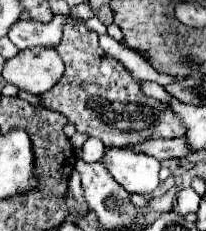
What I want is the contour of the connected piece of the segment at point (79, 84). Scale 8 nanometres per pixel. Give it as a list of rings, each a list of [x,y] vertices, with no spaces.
[[[83,23],[65,25],[57,53],[65,61],[65,75],[41,97],[41,101],[47,109],[63,113],[69,123],[77,125],[77,131],[99,137],[107,147],[127,147],[147,139],[173,139],[185,135],[185,125],[173,115],[173,109],[167,103],[145,97],[141,81],[133,79],[115,57],[107,55],[99,47],[97,33],[89,31]]]

